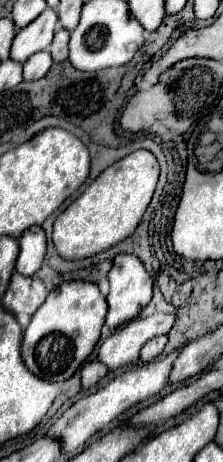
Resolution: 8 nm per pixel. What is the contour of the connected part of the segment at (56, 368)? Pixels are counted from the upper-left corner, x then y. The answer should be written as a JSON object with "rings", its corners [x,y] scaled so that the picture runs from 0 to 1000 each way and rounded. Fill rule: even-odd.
{"rings":[[[309,608],[220,634],[112,712],[94,764],[130,803],[202,825],[291,825],[363,794],[444,738],[480,682],[480,652],[426,613]]]}

